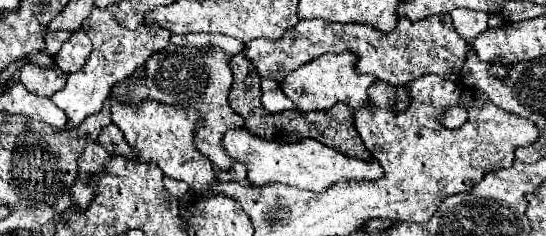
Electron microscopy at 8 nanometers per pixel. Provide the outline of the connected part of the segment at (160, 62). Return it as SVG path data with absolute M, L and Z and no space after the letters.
M171 43L167 49L155 53L145 63L143 71L145 71L145 79L135 81L135 83L123 81L113 87L113 93L117 93L123 101L133 101L133 103L153 99L159 103L181 103L183 105L185 101L189 101L193 107L197 107L197 111L203 117L203 123L195 133L197 149L211 159L215 169L229 171L233 165L233 159L229 159L229 155L225 155L221 137L229 129L243 127L243 117L237 115L227 103L227 93L231 89L229 57L223 57L223 51L217 51L217 49L199 53L199 51L189 51L185 47Z

